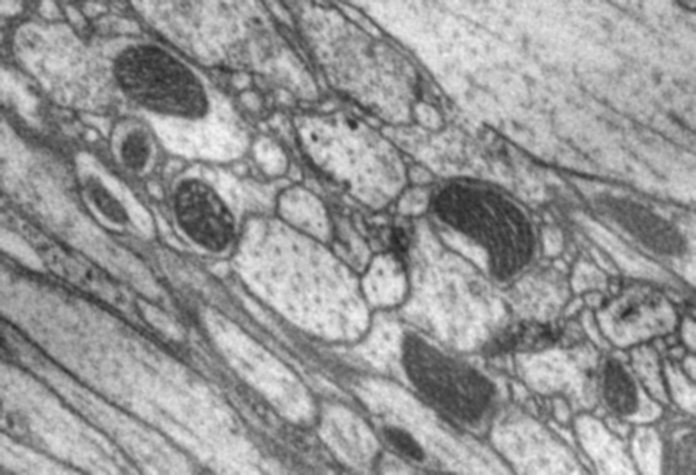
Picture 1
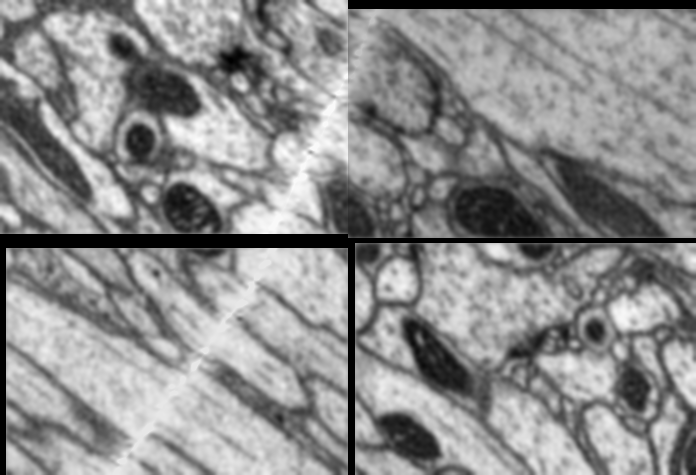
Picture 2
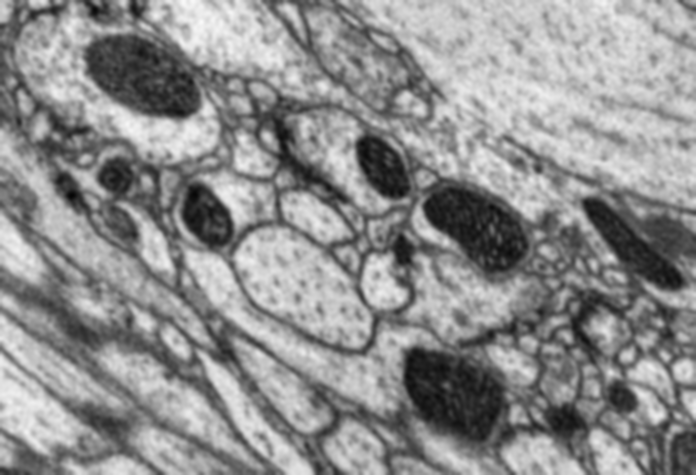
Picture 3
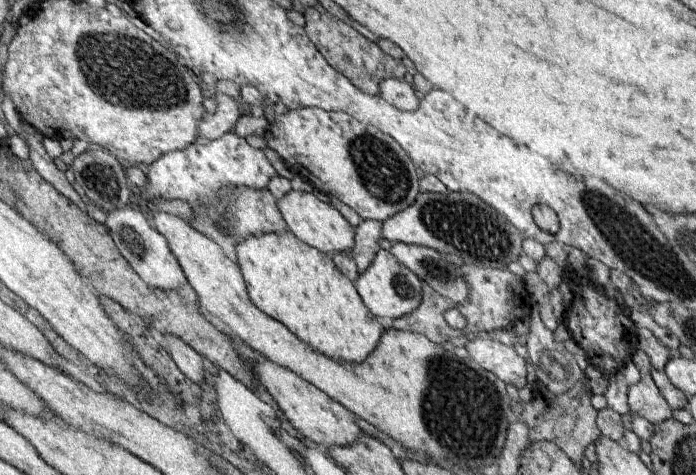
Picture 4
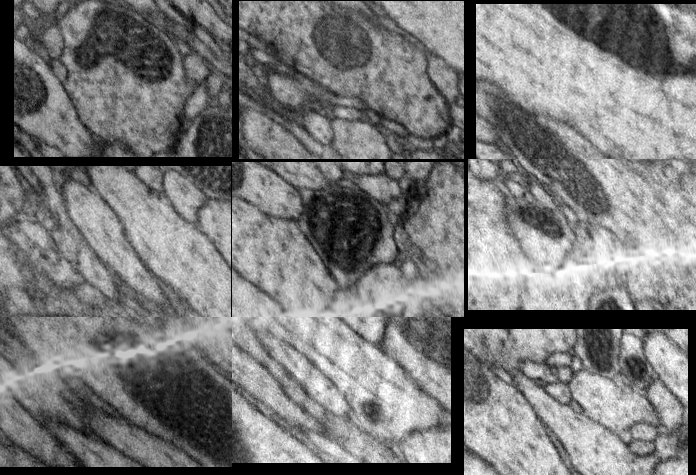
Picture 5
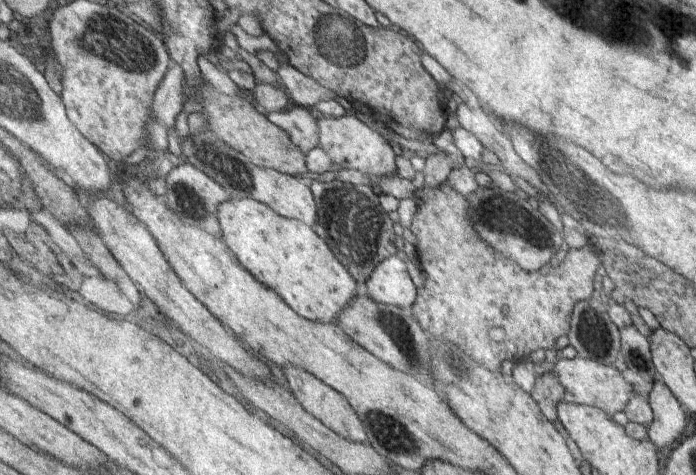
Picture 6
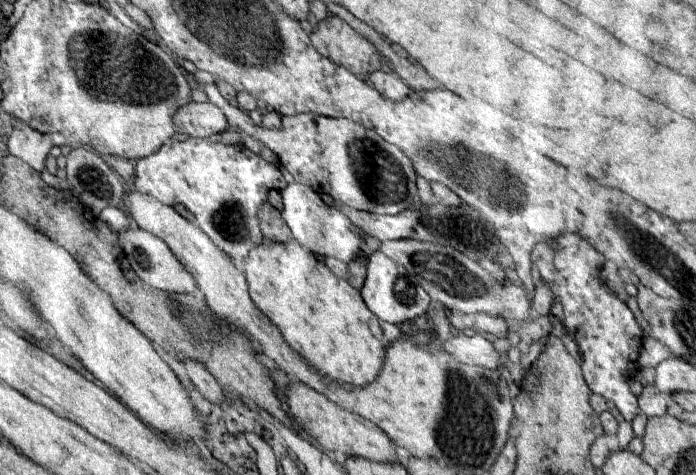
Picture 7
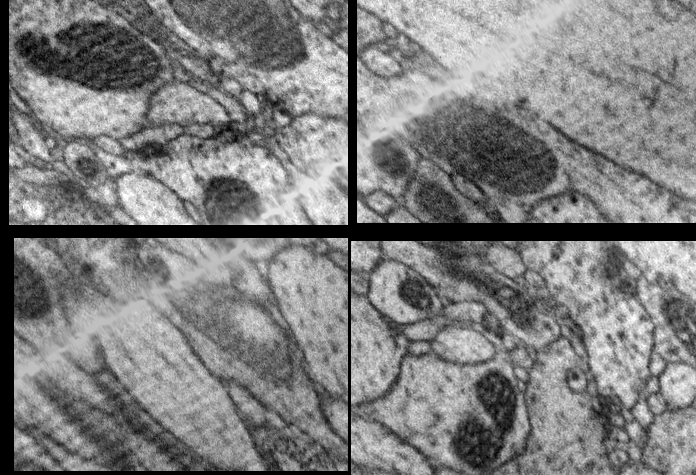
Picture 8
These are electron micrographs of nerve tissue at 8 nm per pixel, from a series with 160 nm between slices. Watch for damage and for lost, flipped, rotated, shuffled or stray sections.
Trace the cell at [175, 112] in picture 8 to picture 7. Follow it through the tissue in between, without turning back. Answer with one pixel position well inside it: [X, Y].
[195, 120]

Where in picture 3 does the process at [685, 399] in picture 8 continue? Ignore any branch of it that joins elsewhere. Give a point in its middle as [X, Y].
[687, 372]

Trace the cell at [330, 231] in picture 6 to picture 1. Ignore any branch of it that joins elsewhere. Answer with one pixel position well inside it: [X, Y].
[350, 245]

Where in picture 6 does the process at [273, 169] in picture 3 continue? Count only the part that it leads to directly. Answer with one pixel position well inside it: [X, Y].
[301, 124]

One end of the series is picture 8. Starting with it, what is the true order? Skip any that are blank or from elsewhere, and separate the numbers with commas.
8, 7, 4, 3, 1, 2, 6, 5

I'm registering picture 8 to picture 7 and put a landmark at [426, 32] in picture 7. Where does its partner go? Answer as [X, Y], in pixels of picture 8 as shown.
[430, 20]

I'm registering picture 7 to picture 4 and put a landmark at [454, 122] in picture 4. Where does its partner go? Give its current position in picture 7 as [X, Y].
[454, 122]

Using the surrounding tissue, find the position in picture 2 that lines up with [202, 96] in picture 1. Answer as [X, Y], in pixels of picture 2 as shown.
[198, 100]

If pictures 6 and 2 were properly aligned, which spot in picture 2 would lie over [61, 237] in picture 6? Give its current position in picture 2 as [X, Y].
[62, 255]

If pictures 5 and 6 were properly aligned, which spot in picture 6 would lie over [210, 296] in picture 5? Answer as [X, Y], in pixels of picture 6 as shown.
[218, 287]

